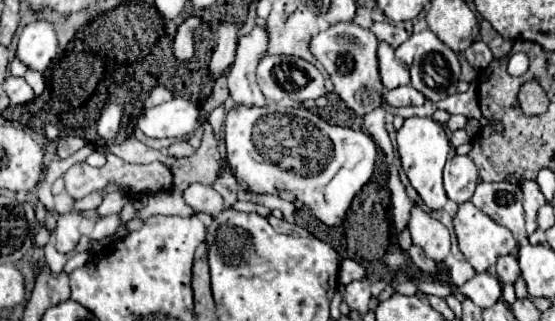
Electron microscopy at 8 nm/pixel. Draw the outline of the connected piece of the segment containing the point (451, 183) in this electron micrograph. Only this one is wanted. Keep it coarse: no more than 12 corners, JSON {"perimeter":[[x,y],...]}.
{"perimeter":[[453,155],[443,171],[447,197],[465,203],[477,187],[477,167]]}

